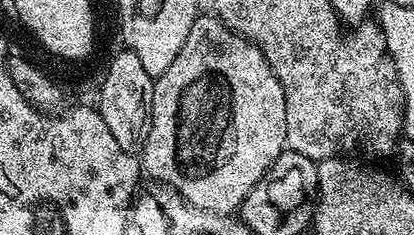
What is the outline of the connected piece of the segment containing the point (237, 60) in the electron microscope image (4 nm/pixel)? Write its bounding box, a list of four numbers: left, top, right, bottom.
[141,16,287,215]

